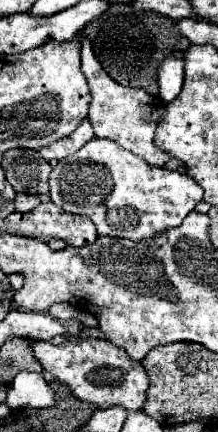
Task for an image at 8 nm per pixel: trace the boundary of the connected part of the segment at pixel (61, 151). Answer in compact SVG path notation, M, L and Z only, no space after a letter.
M88 120L82 122L82 126L78 126L78 130L74 134L70 134L68 138L62 138L46 148L40 150L42 158L44 160L62 160L74 152L78 152L86 142L90 142L94 138L94 132L92 132L92 126Z

